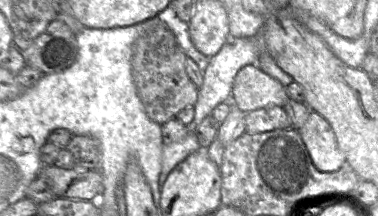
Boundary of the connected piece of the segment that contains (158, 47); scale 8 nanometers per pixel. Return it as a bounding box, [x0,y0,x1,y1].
[131,17,199,125]

